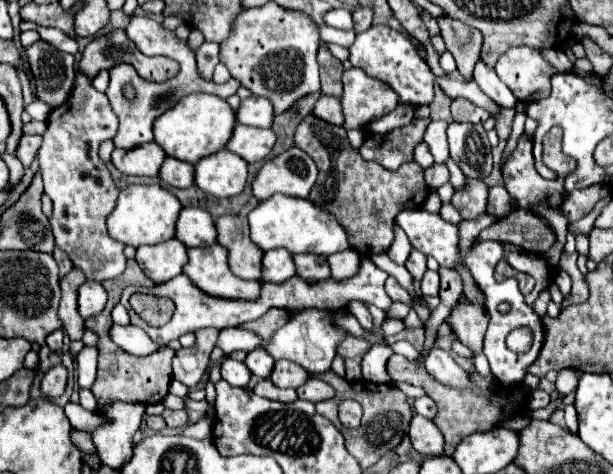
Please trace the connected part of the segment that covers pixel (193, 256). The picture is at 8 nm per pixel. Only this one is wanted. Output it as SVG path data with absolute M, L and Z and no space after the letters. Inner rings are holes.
M219 244L207 248L189 248L187 264L183 274L209 296L227 300L257 300L261 292L261 282L241 280L227 266L227 250Z

